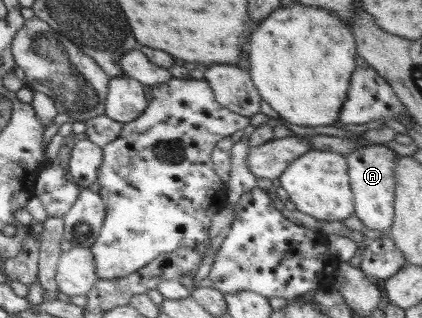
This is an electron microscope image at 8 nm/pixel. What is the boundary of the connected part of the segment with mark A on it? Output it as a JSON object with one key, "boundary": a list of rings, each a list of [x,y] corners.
{"boundary":[[[374,144],[369,147],[359,146],[351,155],[344,158],[348,164],[350,187],[354,198],[354,214],[364,226],[386,235],[395,217],[395,181],[393,178],[395,153],[385,145]]]}

